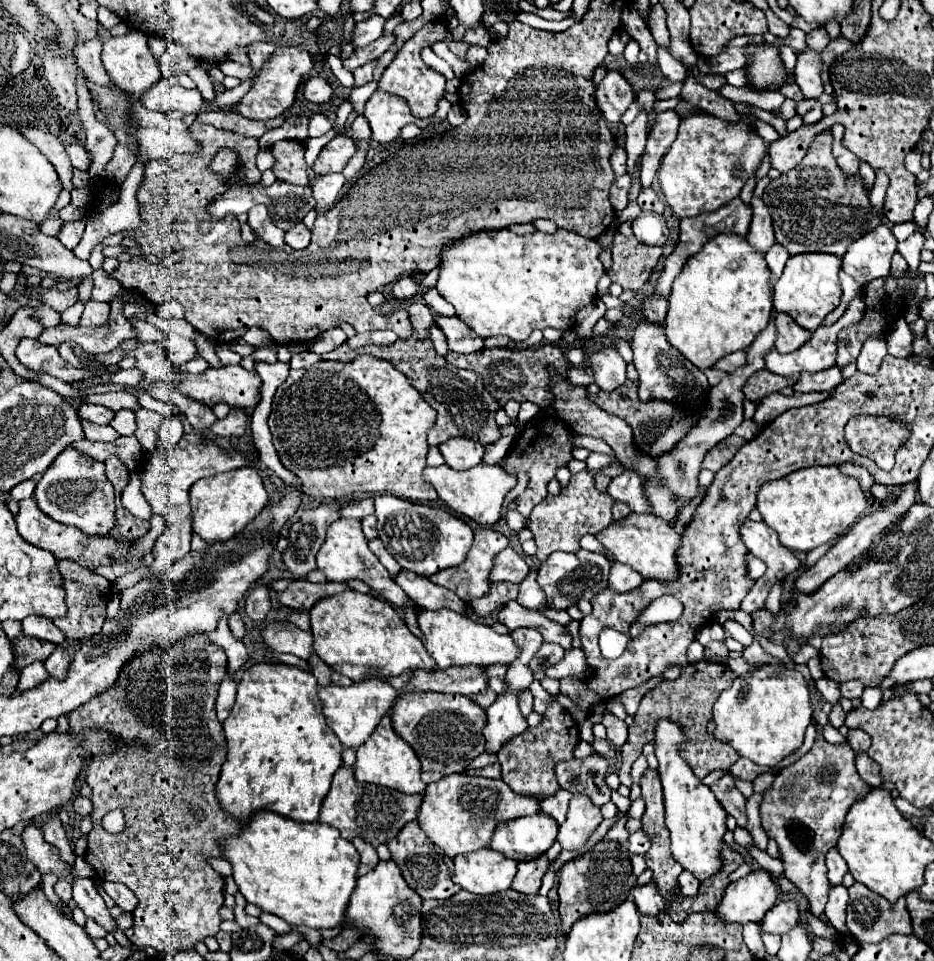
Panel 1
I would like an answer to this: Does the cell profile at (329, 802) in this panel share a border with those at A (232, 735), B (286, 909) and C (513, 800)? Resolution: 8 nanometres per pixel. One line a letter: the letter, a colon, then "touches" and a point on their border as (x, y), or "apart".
A: touches (327, 791)
B: touches (335, 828)
C: touches (419, 807)

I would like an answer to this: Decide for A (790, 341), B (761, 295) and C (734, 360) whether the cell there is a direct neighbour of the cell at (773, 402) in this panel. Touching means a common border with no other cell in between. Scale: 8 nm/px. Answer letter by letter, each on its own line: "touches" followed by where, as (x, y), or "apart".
A: apart
B: apart
C: apart

